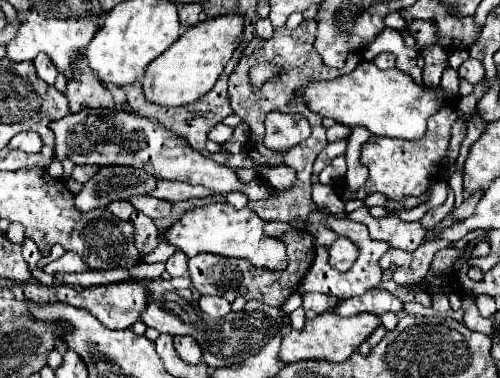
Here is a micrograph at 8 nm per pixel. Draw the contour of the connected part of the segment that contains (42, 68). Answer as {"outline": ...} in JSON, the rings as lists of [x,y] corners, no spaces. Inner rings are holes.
{"outline":[[[39,54],[35,60],[35,68],[37,68],[37,74],[39,78],[43,78],[47,84],[55,84],[55,78],[57,78],[57,68],[53,66],[51,58],[47,54]]]}

